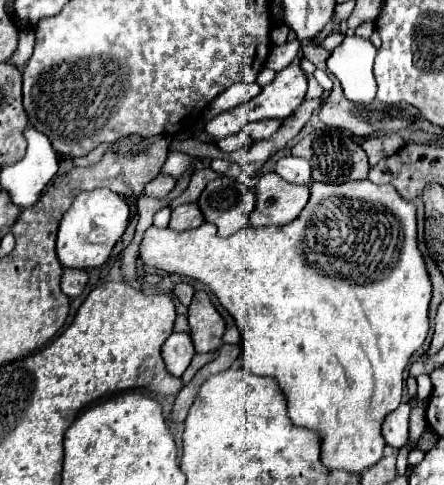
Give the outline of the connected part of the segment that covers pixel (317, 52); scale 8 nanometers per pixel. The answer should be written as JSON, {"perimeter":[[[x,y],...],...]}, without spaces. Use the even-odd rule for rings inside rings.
{"perimeter":[[[308,44],[308,46],[302,46],[302,56],[306,58],[306,60],[310,60],[316,68],[322,68],[322,70],[328,70],[326,68],[326,58],[328,58],[328,50],[326,48],[322,48],[322,46],[312,46],[312,44]]]}

